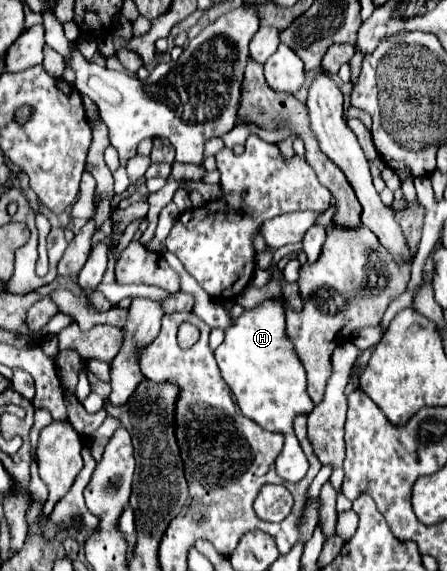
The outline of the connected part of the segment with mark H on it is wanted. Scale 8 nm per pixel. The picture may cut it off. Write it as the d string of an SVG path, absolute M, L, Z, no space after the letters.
M269 300L259 308L245 310L225 330L225 340L215 350L215 358L243 416L249 416L263 430L283 434L283 449L275 461L277 474L287 482L299 482L307 473L309 463L293 432L293 418L301 412L309 414L315 404L305 390L305 370L285 334L283 304Z

